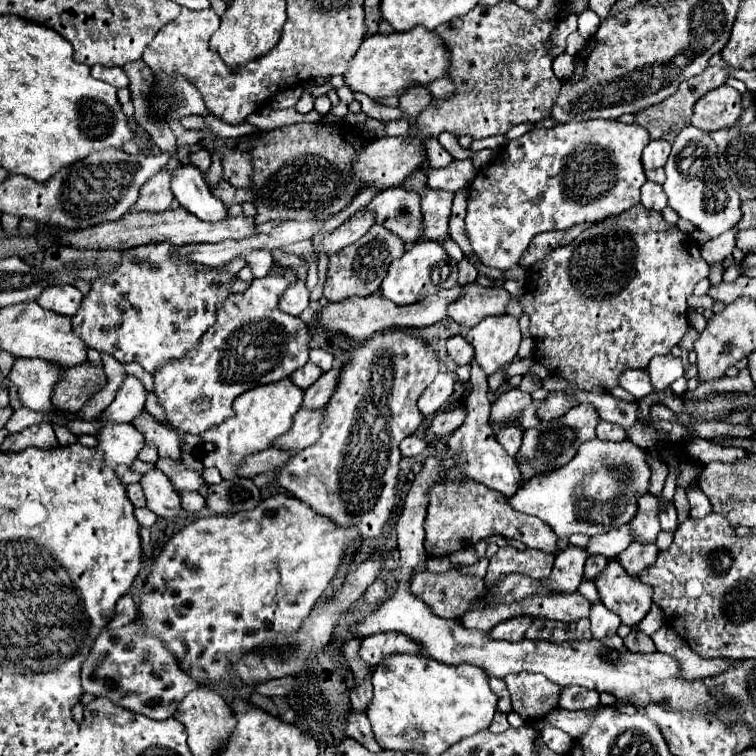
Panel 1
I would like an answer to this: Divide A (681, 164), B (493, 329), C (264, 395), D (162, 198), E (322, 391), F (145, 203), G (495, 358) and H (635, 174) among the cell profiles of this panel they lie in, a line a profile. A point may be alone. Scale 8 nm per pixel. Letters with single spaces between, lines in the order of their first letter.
A
B G
C
D F
E
H

